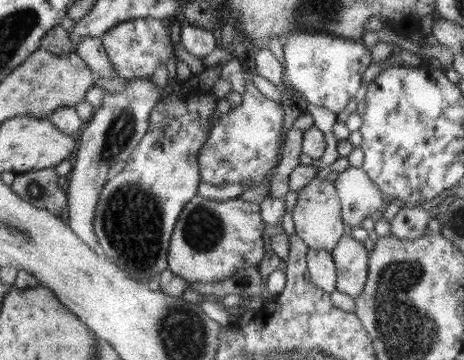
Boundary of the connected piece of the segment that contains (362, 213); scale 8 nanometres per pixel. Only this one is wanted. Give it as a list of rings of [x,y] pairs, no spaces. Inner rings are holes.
[[[349,166],[333,182],[344,224],[362,227],[362,220],[387,207],[387,200],[362,167]]]

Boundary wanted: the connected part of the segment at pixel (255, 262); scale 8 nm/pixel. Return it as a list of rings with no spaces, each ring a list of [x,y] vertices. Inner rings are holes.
[[[199,194],[185,204],[176,221],[167,254],[167,268],[191,282],[222,282],[240,268],[259,268],[264,249],[260,205],[242,199],[208,200]]]

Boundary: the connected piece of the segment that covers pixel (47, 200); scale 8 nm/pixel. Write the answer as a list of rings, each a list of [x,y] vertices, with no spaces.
[[[62,159],[55,167],[17,173],[9,187],[36,208],[59,216],[66,210],[67,194],[58,187],[58,178],[68,176],[71,170],[72,162]]]

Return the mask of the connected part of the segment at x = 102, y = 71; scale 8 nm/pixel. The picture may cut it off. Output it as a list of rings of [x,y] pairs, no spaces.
[[[85,36],[75,44],[73,50],[88,65],[97,79],[114,78],[117,75],[101,38]]]

